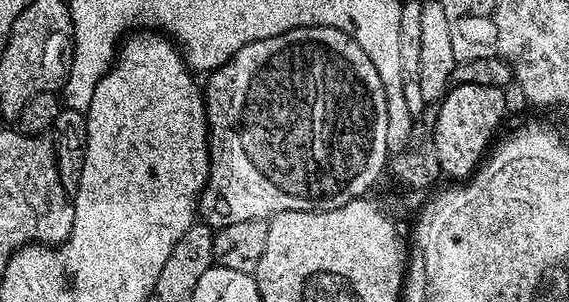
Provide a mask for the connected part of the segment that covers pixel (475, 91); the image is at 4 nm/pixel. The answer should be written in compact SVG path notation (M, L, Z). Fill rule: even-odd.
M459 83L442 96L434 116L433 141L443 176L451 175L451 180L462 181L474 174L491 146L490 138L506 115L506 94L500 87Z

